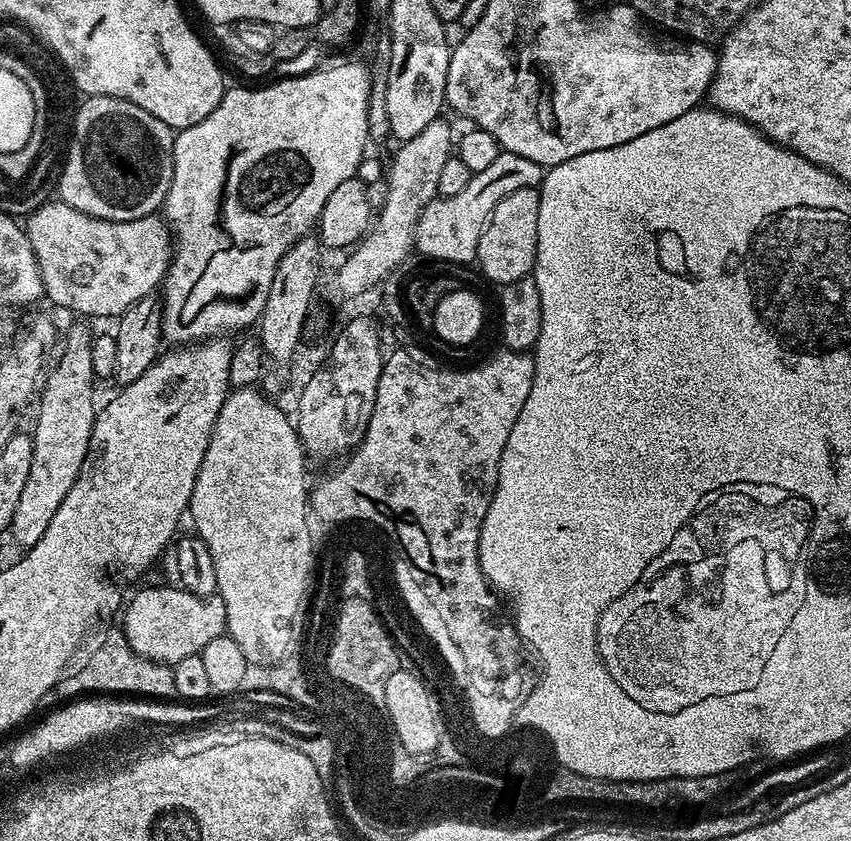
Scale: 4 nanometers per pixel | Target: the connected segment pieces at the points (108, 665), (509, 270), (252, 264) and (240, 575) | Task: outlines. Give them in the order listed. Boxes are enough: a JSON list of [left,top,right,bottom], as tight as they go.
[[60,628,176,700],[475,188,539,286],[160,64,372,346],[188,387,314,660]]

